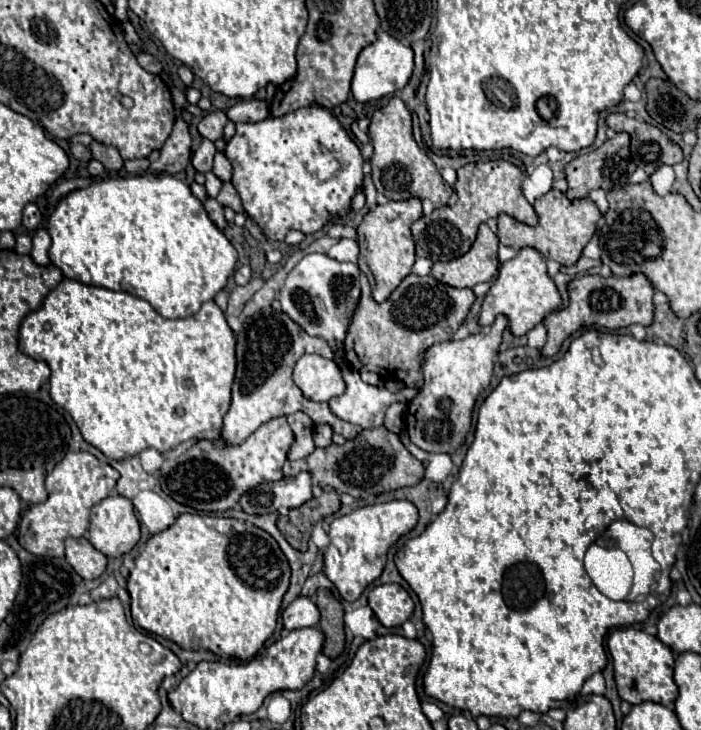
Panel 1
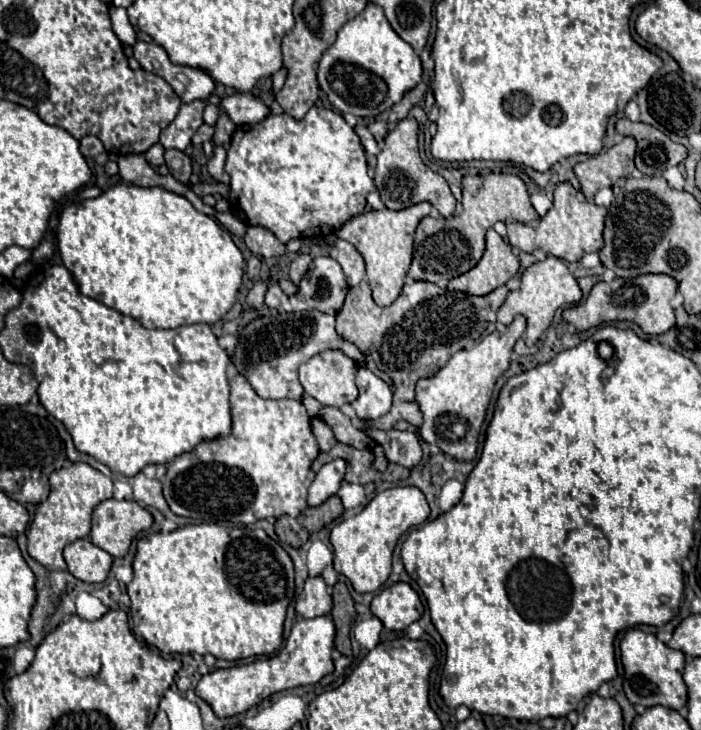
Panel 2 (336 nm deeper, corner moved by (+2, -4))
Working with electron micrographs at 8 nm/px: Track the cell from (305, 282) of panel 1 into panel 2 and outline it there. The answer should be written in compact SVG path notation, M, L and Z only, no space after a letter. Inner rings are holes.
M320 256L312 260L312 266L304 280L298 284L298 294L288 296L282 304L286 312L320 310L326 314L336 314L346 298L348 284L340 264L330 256Z

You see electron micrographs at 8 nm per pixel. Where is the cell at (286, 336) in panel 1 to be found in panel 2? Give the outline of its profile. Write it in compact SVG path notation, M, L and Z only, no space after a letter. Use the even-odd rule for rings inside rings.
M268 308L260 310L248 324L238 332L238 346L234 350L234 364L242 372L260 398L294 398L300 400L302 386L298 380L298 366L304 360L310 360L314 354L320 354L330 348L340 348L344 354L352 356L362 364L362 352L348 344L336 332L336 320L332 314L308 310L298 316L288 316L286 312L272 312Z

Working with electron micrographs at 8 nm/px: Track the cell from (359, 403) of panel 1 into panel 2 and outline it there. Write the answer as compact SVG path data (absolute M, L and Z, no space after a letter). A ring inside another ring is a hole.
M360 368L356 374L356 386L360 396L352 402L360 420L380 418L392 406L392 388L378 376L374 376L368 368Z

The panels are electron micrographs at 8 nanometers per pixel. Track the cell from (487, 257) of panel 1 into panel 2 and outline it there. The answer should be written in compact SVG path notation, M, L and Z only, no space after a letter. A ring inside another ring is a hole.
M490 228L486 234L486 250L484 250L482 260L470 272L450 280L448 290L458 290L472 296L486 296L498 286L506 284L516 274L514 260L516 260L516 272L518 272L520 260L518 256L512 254L512 246L504 242Z

